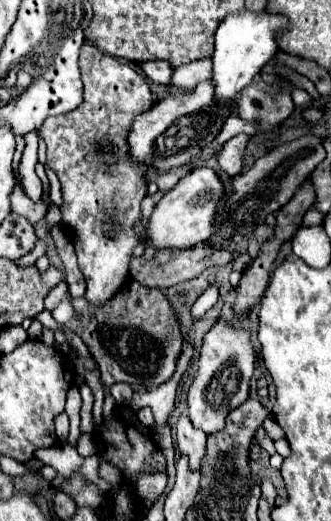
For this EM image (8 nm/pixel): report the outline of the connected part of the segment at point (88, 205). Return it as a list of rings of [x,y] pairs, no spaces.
[[[94,44],[82,46],[80,72],[84,102],[68,114],[46,118],[40,136],[48,146],[46,164],[62,184],[62,226],[76,248],[78,266],[88,284],[86,298],[90,304],[104,304],[126,284],[134,248],[142,244],[134,226],[140,220],[140,202],[148,194],[148,166],[130,156],[128,134],[132,122],[154,102],[146,78],[136,68],[100,52]]]

